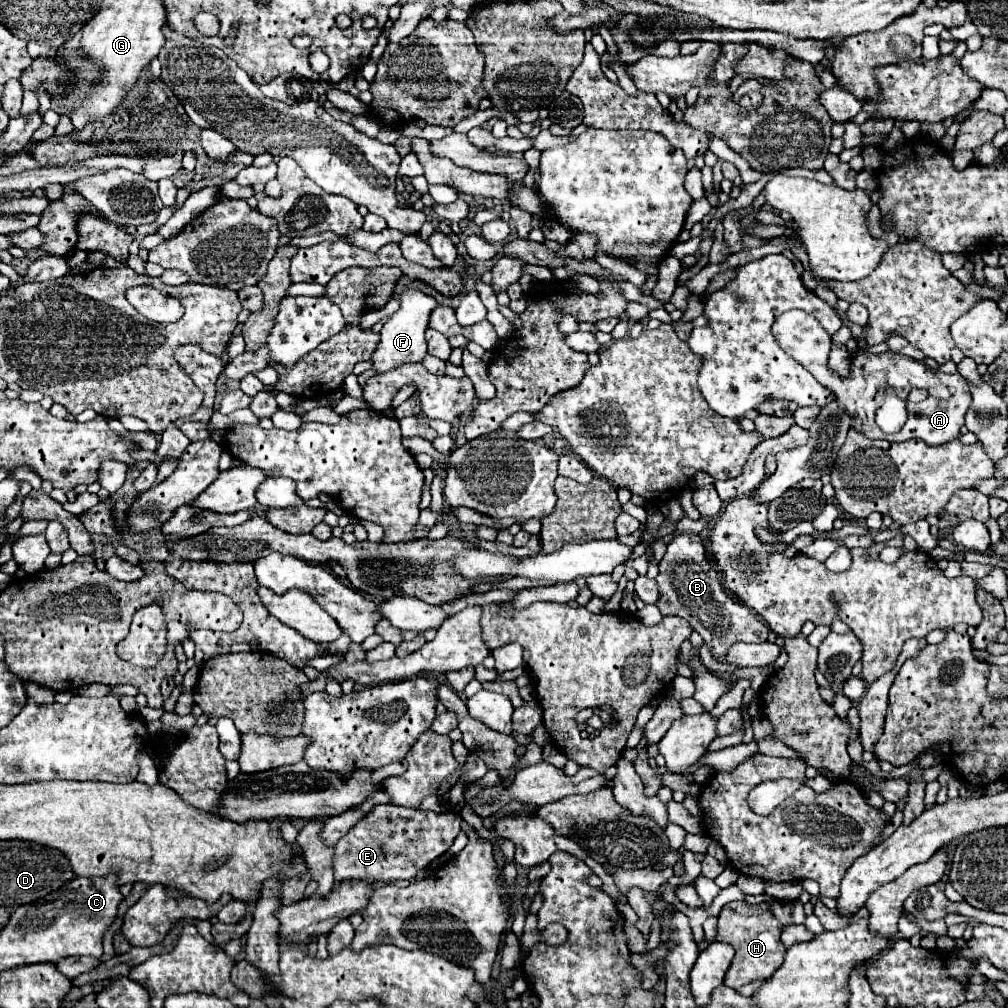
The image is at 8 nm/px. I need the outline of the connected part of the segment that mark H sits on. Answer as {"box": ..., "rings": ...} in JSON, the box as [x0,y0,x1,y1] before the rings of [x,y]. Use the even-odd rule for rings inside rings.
{"box":[716,901,786,989],"rings":[[[734,901],[728,903],[718,917],[718,933],[716,941],[720,943],[730,943],[736,951],[734,961],[726,973],[724,985],[732,989],[740,989],[746,983],[752,981],[766,981],[774,975],[774,971],[782,965],[782,957],[786,953],[786,947],[780,941],[784,925],[778,923],[778,919],[772,915],[768,903],[758,903],[750,905],[746,901]]]}

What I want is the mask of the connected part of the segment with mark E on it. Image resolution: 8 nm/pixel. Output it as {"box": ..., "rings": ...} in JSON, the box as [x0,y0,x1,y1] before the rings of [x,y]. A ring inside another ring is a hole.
{"box":[334,805,460,883],"rings":[[[376,805],[374,811],[370,811],[362,821],[358,821],[336,845],[336,857],[334,857],[334,877],[336,881],[346,881],[346,879],[366,879],[370,883],[376,881],[410,881],[416,877],[420,869],[430,865],[434,859],[444,855],[456,835],[460,833],[460,815],[442,811],[418,811],[418,809],[408,809],[408,807],[398,807],[398,805]]]}

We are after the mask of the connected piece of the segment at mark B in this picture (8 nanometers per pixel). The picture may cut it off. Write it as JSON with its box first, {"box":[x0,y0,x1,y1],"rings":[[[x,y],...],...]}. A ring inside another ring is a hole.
{"box":[658,533,768,663],"rings":[[[682,533],[674,537],[662,561],[658,563],[658,601],[662,617],[684,617],[694,631],[698,631],[712,651],[718,663],[726,663],[726,653],[734,643],[762,643],[768,637],[768,625],[740,599],[728,593],[722,585],[722,579],[714,565],[710,563],[704,547],[706,539],[698,533]]]}

